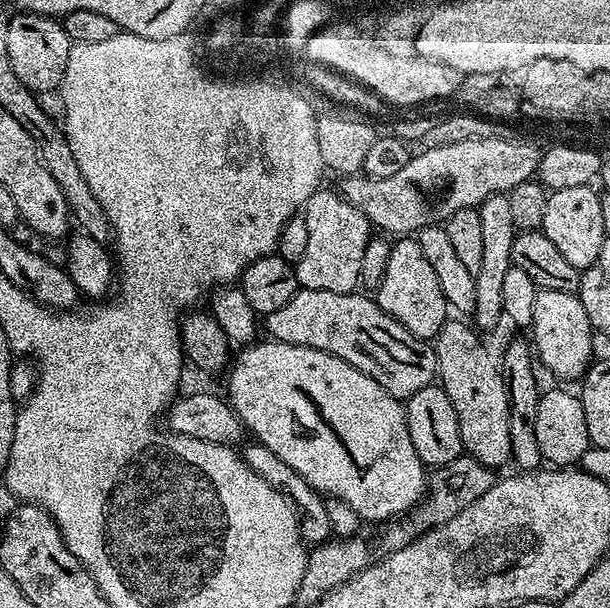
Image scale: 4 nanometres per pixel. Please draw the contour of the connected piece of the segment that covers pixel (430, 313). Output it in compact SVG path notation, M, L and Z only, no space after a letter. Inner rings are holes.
M402 237L391 246L388 253L388 269L384 269L384 277L376 289L376 301L388 317L400 321L408 333L418 339L433 340L440 333L448 318L448 304L444 297L444 289L440 289L432 265L424 258L417 238Z

